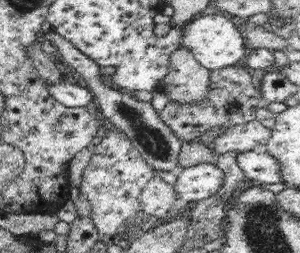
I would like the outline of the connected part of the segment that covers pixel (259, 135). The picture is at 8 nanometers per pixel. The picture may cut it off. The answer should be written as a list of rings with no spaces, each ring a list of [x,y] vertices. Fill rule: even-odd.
[[[257,119],[223,129],[223,132],[214,138],[210,147],[216,155],[236,151],[238,153],[250,151],[256,145],[266,144],[270,139],[271,130],[264,127]]]

